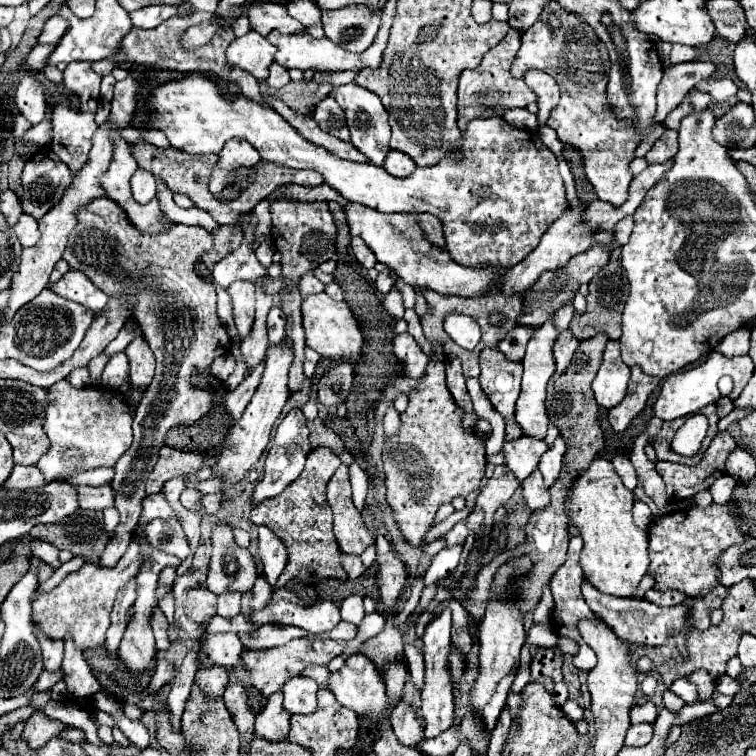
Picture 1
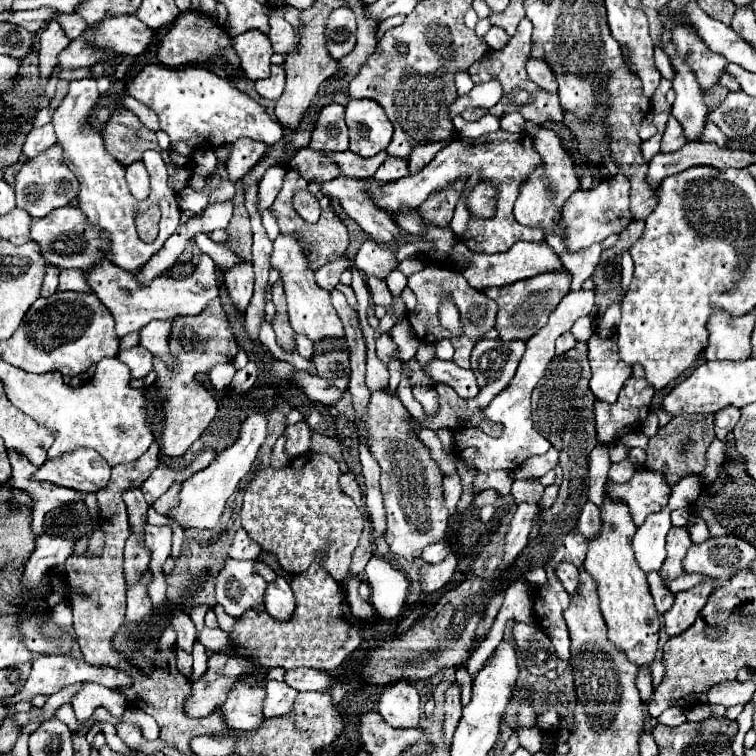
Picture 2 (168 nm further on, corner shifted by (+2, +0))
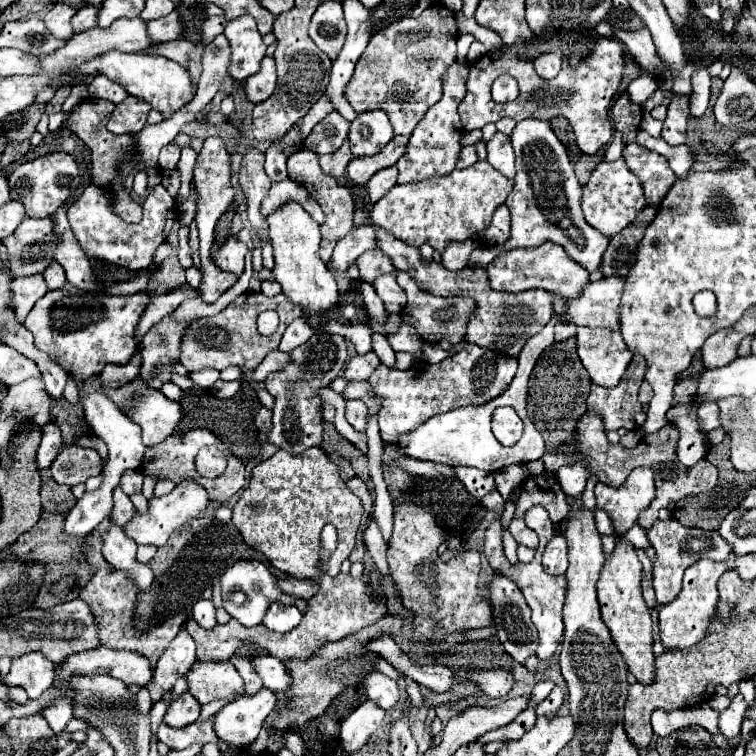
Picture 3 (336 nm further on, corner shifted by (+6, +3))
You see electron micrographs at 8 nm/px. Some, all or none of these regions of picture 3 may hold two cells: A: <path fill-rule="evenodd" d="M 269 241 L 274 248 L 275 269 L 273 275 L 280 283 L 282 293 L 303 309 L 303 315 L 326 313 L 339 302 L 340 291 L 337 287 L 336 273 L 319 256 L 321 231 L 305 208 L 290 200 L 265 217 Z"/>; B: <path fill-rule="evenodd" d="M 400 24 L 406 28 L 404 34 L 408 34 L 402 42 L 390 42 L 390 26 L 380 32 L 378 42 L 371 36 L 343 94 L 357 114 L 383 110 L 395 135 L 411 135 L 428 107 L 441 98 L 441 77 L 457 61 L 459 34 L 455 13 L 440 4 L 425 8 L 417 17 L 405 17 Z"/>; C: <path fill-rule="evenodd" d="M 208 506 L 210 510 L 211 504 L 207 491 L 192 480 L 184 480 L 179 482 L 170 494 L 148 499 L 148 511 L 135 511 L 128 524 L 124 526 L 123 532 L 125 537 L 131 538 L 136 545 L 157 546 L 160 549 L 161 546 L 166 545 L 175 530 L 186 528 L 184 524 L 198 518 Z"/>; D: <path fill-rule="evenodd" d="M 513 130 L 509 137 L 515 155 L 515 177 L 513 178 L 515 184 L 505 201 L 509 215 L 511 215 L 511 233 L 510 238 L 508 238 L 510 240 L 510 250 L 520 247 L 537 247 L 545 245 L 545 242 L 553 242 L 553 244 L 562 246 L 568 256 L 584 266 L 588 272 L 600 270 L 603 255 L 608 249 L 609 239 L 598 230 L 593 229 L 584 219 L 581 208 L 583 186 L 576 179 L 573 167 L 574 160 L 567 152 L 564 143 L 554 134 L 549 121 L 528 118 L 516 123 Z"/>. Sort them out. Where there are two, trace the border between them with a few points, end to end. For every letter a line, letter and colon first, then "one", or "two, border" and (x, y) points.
A: one
B: one
C: one
D: one

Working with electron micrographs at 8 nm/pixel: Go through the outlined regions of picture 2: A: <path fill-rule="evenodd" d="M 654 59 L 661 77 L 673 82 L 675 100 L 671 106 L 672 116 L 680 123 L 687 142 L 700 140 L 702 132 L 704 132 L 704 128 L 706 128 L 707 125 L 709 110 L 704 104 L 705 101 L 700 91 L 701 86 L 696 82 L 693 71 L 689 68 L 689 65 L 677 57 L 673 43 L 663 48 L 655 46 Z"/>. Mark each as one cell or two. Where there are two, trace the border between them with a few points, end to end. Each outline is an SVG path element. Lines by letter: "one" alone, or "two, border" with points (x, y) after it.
A: two, border (663, 48), (662, 50), (670, 59), (675, 71), (673, 82)

